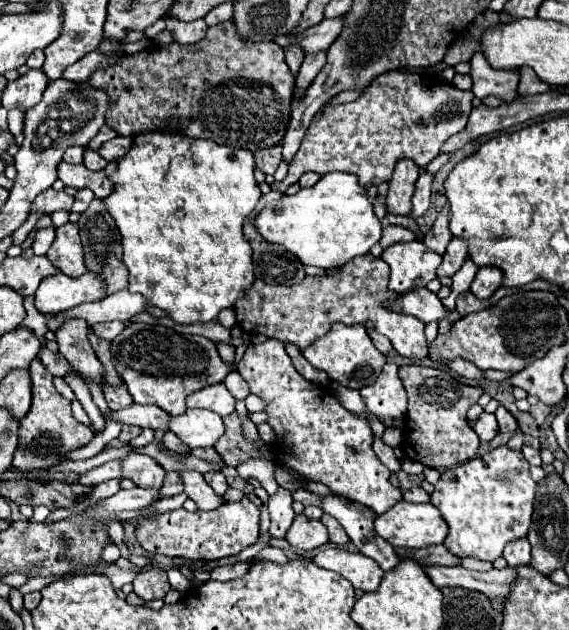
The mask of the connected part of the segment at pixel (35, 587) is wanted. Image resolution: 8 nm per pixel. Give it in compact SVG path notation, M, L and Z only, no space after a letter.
M49 577L49 579L29 579L25 585L21 585L19 587L19 593L21 595L27 595L27 593L31 593L31 591L41 591L45 585L49 585L51 581L55 581L57 577Z

